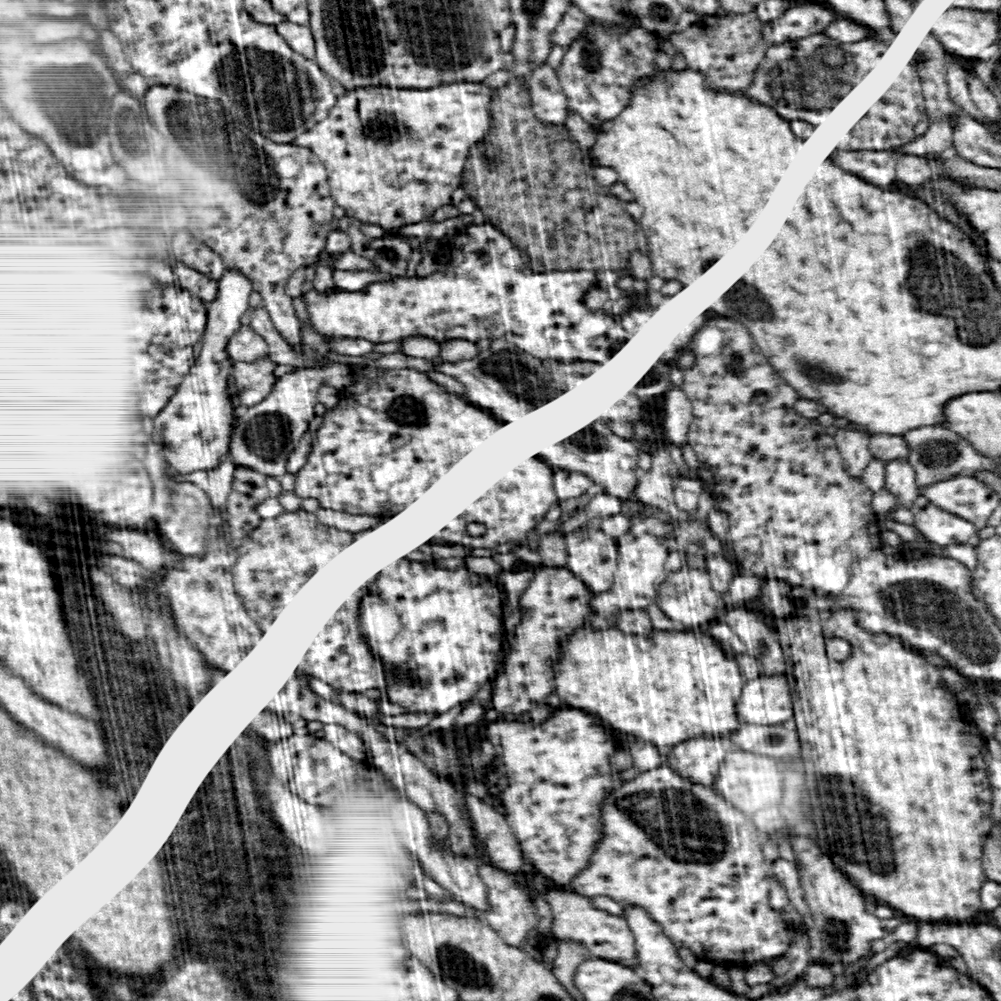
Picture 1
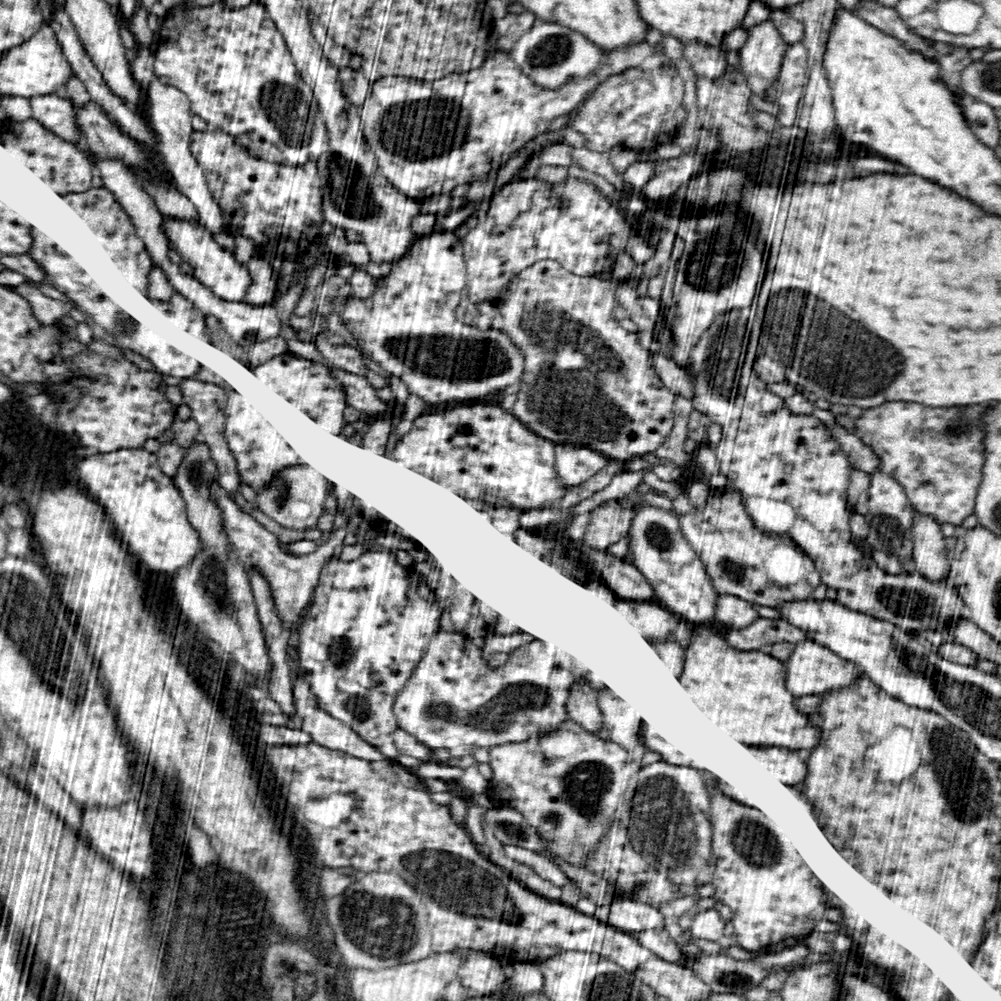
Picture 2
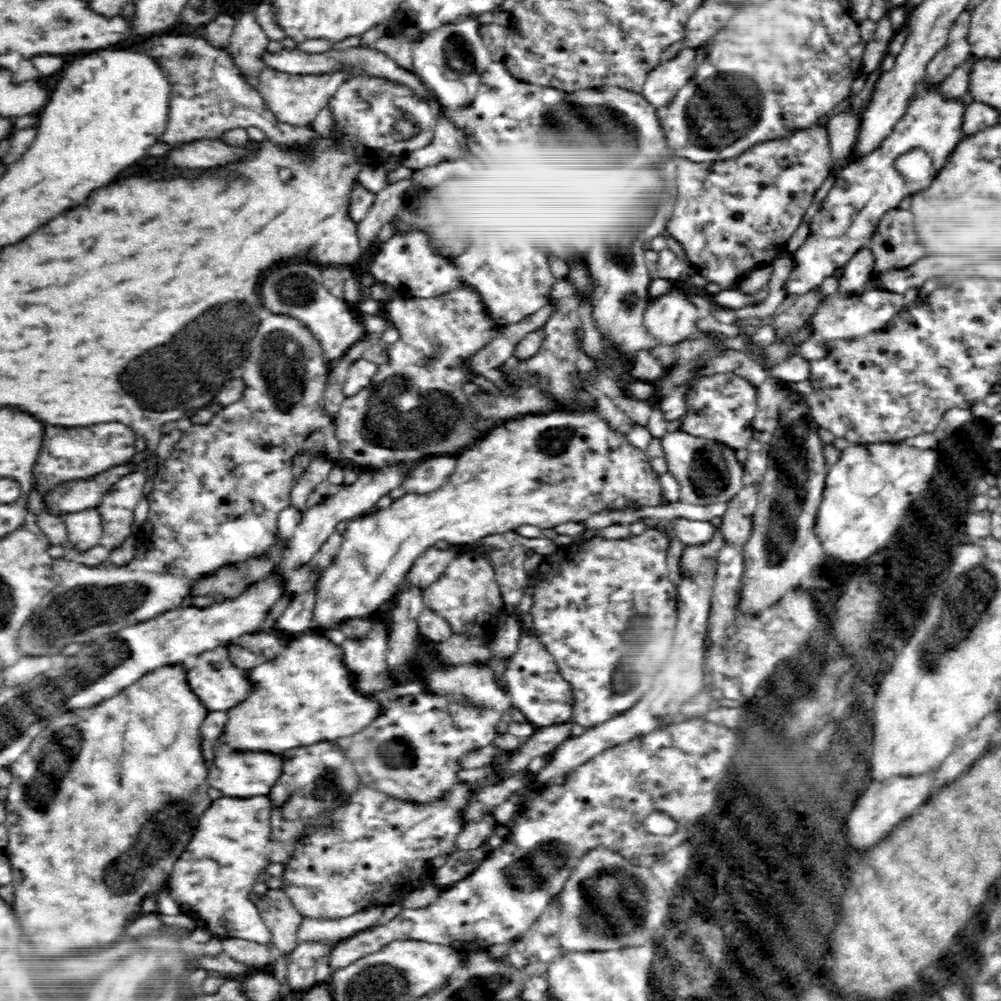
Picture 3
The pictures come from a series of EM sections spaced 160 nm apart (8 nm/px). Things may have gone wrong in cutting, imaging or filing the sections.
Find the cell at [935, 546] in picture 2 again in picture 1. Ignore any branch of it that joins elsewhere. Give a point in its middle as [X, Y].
[900, 481]

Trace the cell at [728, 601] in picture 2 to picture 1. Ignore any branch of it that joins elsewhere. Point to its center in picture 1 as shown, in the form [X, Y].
[687, 598]

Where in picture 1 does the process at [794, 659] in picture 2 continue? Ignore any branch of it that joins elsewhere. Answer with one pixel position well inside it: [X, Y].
[767, 701]

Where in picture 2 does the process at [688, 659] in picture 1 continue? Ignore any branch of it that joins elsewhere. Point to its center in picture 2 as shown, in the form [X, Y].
[742, 698]

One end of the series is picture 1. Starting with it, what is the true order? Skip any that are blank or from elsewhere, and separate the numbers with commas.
1, 3, 2

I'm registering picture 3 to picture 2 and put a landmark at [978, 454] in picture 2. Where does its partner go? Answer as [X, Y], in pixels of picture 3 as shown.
[32, 467]

